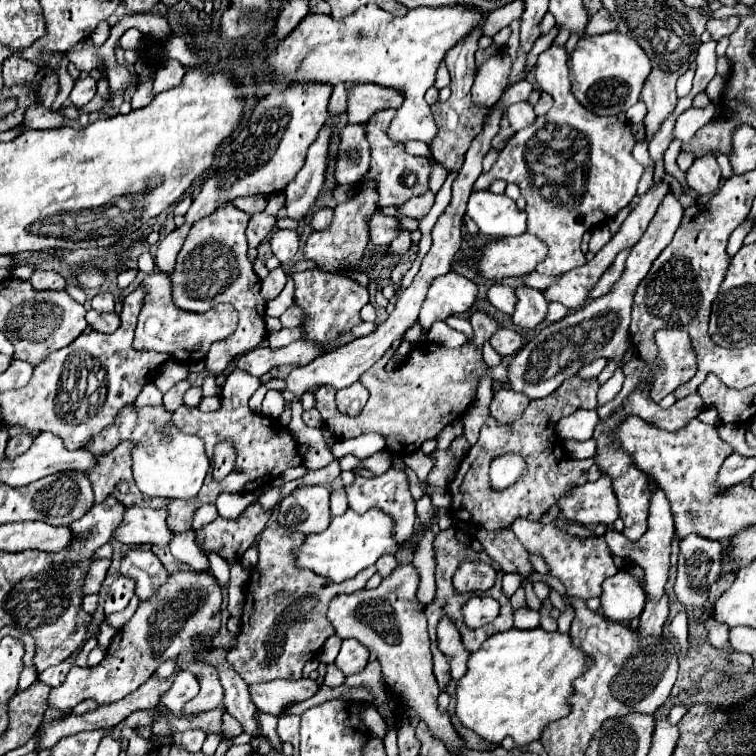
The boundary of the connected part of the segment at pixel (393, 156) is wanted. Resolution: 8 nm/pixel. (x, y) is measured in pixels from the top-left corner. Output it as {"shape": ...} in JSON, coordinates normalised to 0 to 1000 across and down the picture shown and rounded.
{"shape":[[[509,144],[496,149],[491,160],[485,160],[485,184],[491,189],[491,224],[485,226],[483,237],[496,237],[499,239],[499,253],[501,253],[501,274],[520,271],[528,274],[544,261],[560,258],[567,253],[567,229],[570,229],[570,216],[565,208],[549,208],[536,200],[530,189],[517,187],[512,171],[515,163],[522,155],[522,144]]]}

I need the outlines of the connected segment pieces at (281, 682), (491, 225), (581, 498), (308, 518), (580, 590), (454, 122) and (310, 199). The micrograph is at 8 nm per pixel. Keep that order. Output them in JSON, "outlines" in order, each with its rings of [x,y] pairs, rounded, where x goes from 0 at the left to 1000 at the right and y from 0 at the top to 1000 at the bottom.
{"outlines":[[[[364,898],[348,906],[332,906],[332,925],[337,927],[343,940],[356,946],[372,946],[374,938],[414,922],[419,911],[422,906],[414,898]]],[[[626,253],[618,266],[618,284],[644,313],[673,313],[697,306],[697,284],[671,258]]],[[[798,628],[787,639],[761,644],[753,657],[739,660],[739,673],[750,689],[766,694],[811,694],[811,689],[819,684],[811,634]]],[[[393,644],[385,655],[374,657],[372,665],[366,668],[366,692],[374,694],[377,700],[390,700],[403,708],[430,702],[438,692],[433,644]]],[[[684,687],[676,700],[700,731],[721,739],[726,750],[724,761],[739,766],[747,774],[753,790],[755,787],[766,792],[792,790],[798,766],[819,755],[808,739],[808,729],[803,726],[798,710],[761,710],[737,700],[734,694],[718,694],[716,689],[700,689],[700,687]]],[[[628,38],[628,44],[620,44],[615,49],[615,54],[607,54],[607,60],[602,60],[602,65],[597,65],[591,70],[589,83],[597,97],[597,128],[589,136],[578,134],[575,139],[570,139],[570,149],[573,149],[573,157],[578,165],[578,179],[567,189],[567,197],[570,197],[573,210],[594,226],[607,226],[623,187],[639,171],[639,155],[644,149],[644,144],[639,144],[623,134],[623,112],[626,112],[626,102],[628,102],[628,67],[631,67],[634,49],[636,49],[636,38]]],[[[430,163],[419,179],[419,187],[409,194],[403,218],[390,231],[390,237],[377,247],[377,258],[380,258],[377,276],[382,290],[398,292],[409,282],[409,276],[414,274],[414,269],[419,266],[427,250],[438,176],[440,176],[440,163]]]]}

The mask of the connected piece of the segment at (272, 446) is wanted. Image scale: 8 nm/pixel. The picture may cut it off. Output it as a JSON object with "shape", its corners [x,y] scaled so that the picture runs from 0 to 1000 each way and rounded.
{"shape":[[[308,491],[308,493],[303,496],[303,501],[300,501],[300,507],[298,507],[295,517],[292,517],[292,538],[290,538],[287,544],[269,546],[269,544],[265,544],[262,540],[245,538],[245,536],[239,536],[239,538],[229,546],[226,560],[229,560],[234,567],[239,567],[242,573],[247,570],[247,573],[251,573],[253,575],[266,578],[266,581],[269,581],[269,586],[271,587],[271,595],[276,606],[282,604],[284,589],[295,582],[311,583],[311,591],[313,591],[313,597],[316,597],[316,610],[313,610],[311,623],[308,623],[306,628],[300,628],[295,636],[282,635],[280,619],[278,619],[270,634],[265,652],[261,652],[261,657],[258,657],[258,663],[237,663],[237,660],[218,660],[218,663],[213,663],[213,668],[221,668],[221,679],[224,679],[224,681],[221,681],[221,692],[226,694],[226,700],[229,700],[229,702],[250,702],[250,700],[253,700],[253,689],[255,689],[258,676],[261,676],[269,665],[282,665],[290,653],[292,653],[292,649],[298,649],[298,652],[332,649],[332,647],[337,647],[340,634],[353,634],[353,636],[366,634],[374,623],[380,623],[380,620],[393,618],[393,615],[398,615],[398,612],[401,612],[401,607],[398,607],[398,602],[396,602],[396,597],[393,597],[393,594],[396,594],[396,589],[393,589],[393,583],[388,581],[388,575],[382,573],[382,567],[380,567],[380,565],[374,565],[366,554],[351,552],[351,549],[345,549],[345,546],[335,546],[335,544],[329,541],[329,529],[341,515],[343,509],[345,509],[343,499],[335,499],[335,496],[321,493],[321,491]]]}

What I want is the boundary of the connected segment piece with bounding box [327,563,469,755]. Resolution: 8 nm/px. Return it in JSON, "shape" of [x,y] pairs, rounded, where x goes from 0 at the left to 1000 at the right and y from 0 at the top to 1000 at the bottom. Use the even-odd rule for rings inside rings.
{"shape":[[[525,747],[517,763],[507,766],[499,779],[478,779],[467,787],[446,787],[435,800],[433,819],[438,821],[443,840],[448,845],[472,845],[480,856],[499,864],[507,896],[512,906],[554,946],[554,951],[567,962],[573,978],[581,978],[591,993],[607,999],[620,988],[602,967],[594,940],[583,940],[578,922],[581,906],[573,893],[573,872],[567,858],[565,819],[560,803],[549,792],[554,774],[552,753],[541,747]]]}

